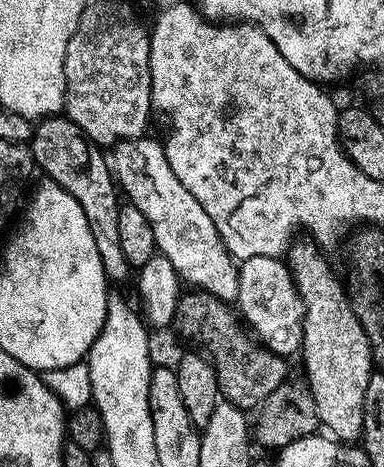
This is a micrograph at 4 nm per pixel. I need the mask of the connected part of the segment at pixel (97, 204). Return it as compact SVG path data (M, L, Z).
M64 115L40 120L34 126L29 148L38 170L42 170L50 182L65 188L82 206L83 213L87 216L87 225L90 226L91 237L95 240L100 261L103 262L106 280L113 285L125 283L128 279L130 282L131 268L123 249L120 248L118 209L121 199L104 150Z

